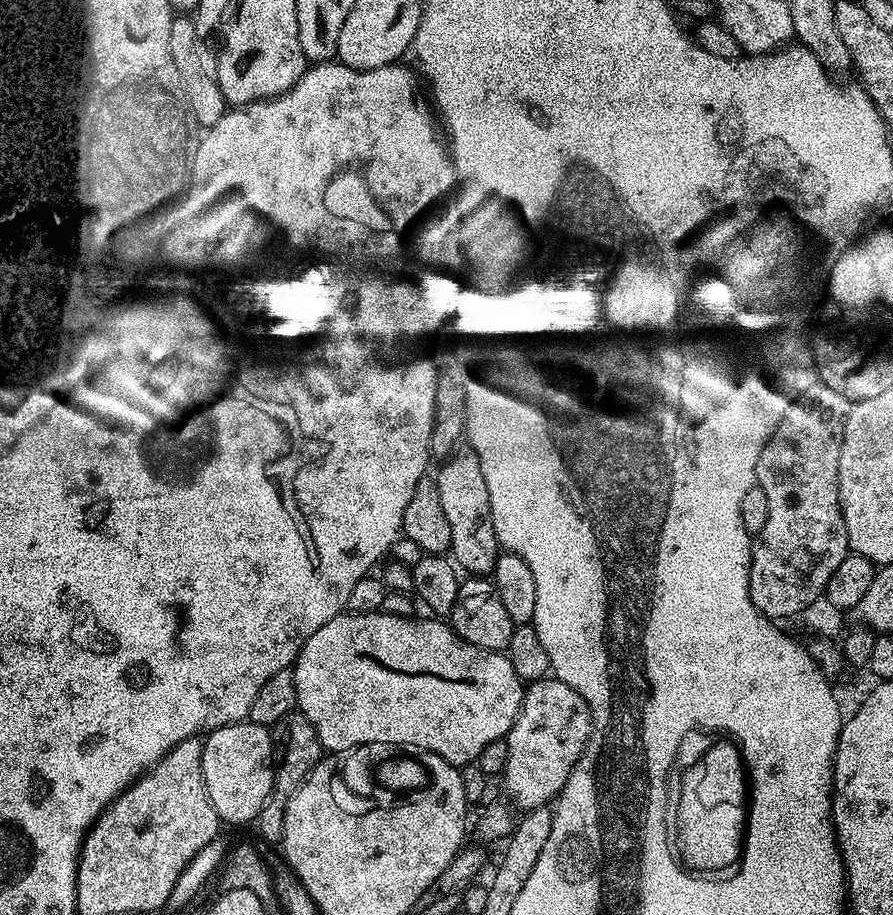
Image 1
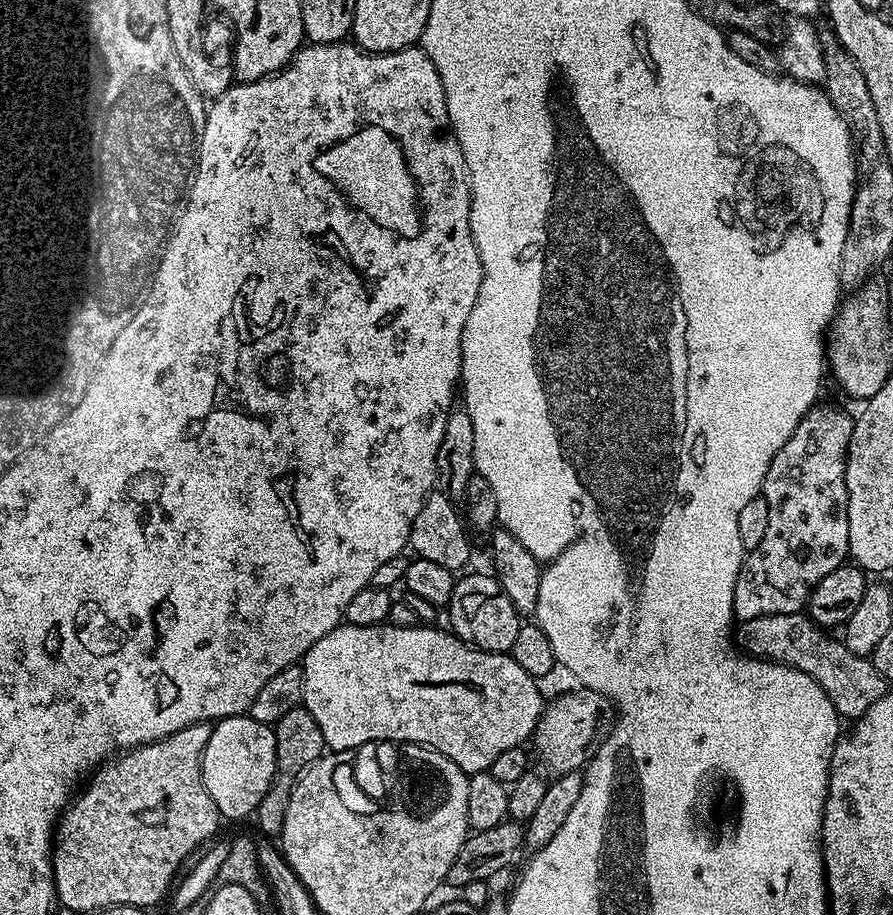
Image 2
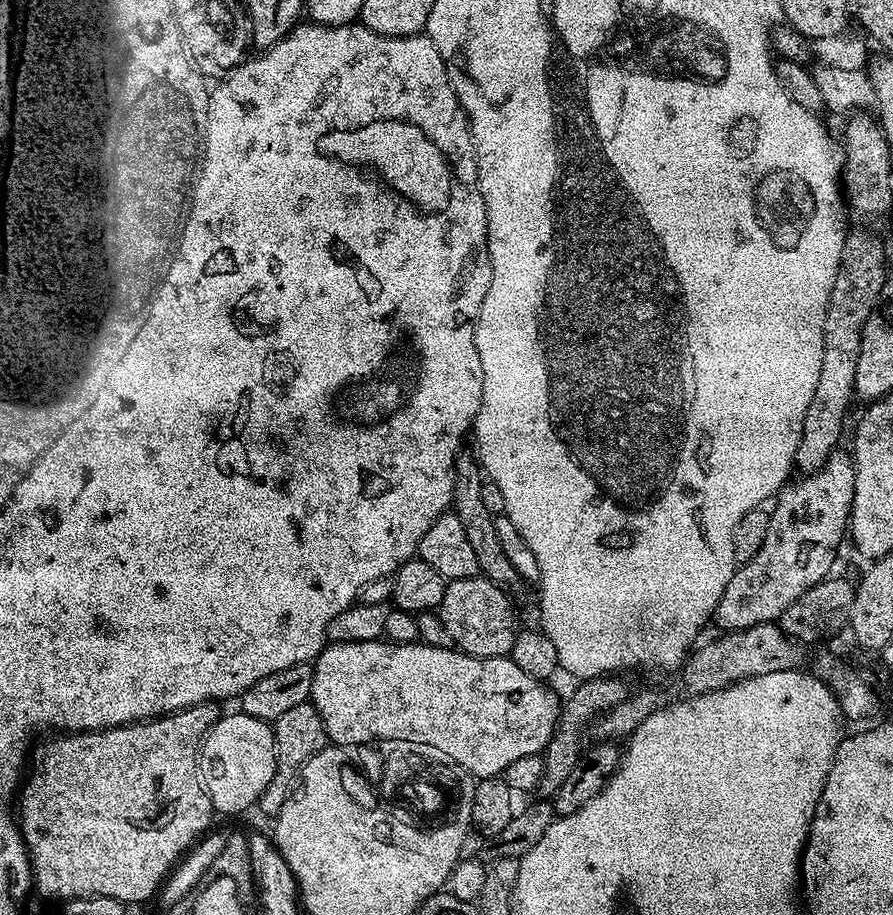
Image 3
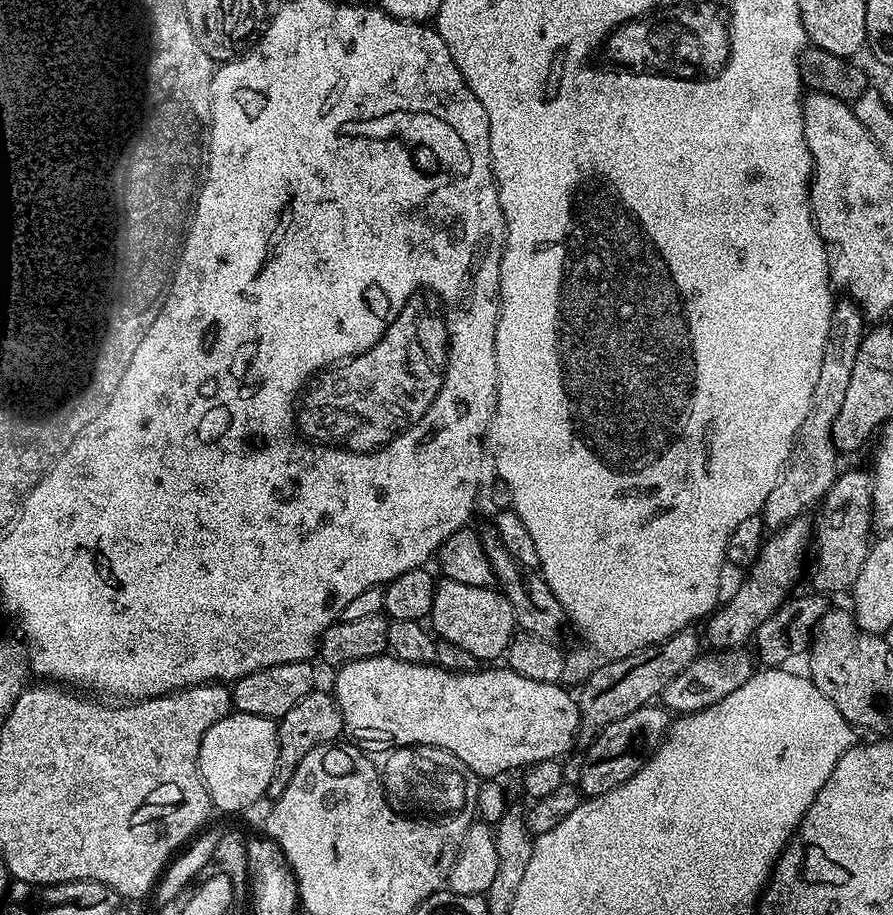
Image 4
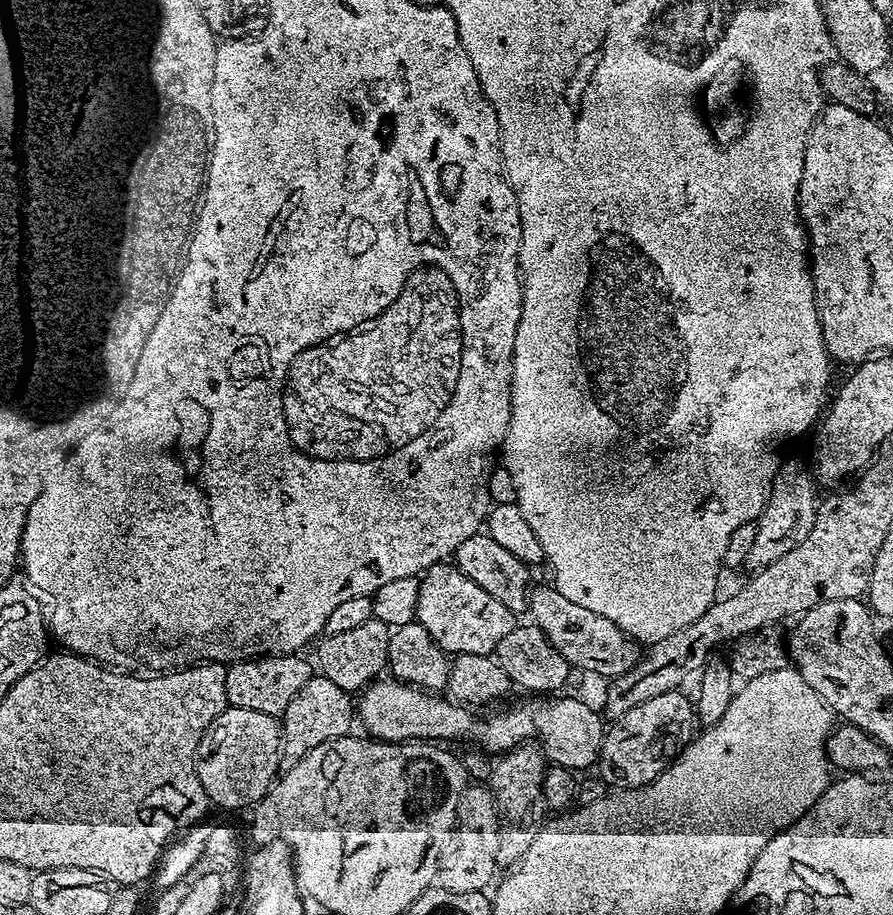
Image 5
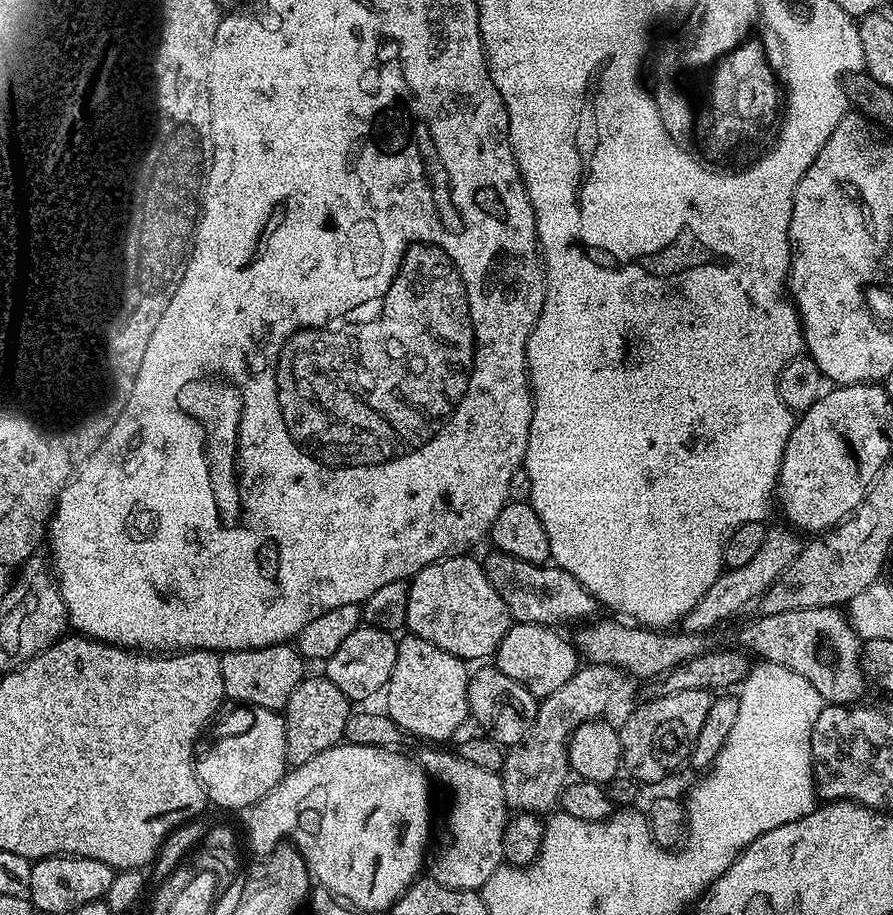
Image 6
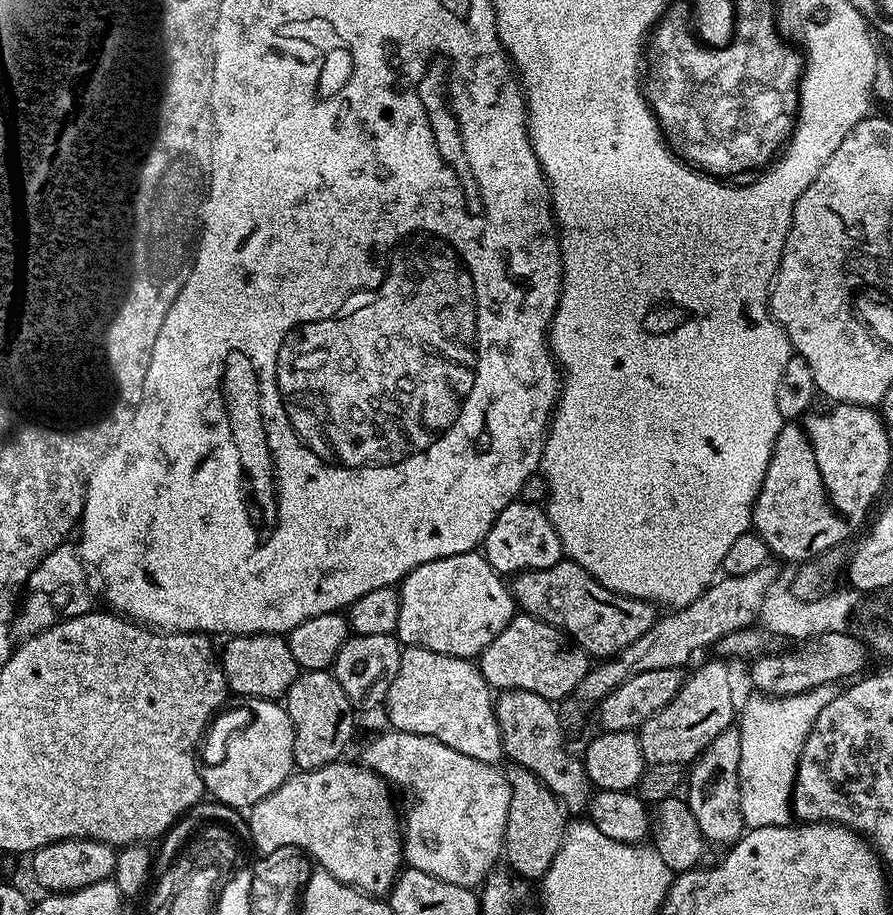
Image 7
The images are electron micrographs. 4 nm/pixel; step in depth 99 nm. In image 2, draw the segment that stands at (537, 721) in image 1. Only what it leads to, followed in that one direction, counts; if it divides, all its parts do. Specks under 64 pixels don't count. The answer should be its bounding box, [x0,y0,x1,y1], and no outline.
[534,687,614,776]

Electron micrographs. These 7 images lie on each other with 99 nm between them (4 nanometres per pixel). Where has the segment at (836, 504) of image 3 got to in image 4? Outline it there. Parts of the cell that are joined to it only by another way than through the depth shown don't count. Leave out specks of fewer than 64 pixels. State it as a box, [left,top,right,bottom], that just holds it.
[707,518,814,650]

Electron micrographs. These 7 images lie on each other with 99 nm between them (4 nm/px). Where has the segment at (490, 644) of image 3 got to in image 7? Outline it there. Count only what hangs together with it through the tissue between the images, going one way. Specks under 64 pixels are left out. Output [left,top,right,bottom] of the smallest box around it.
[394,551,517,657]

